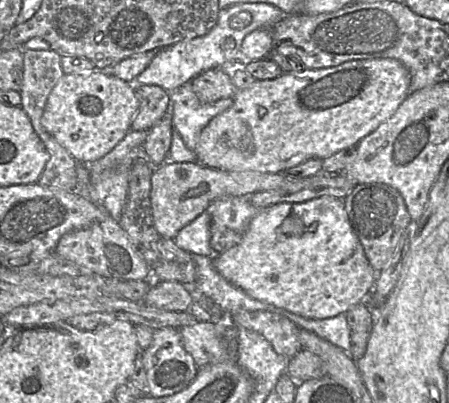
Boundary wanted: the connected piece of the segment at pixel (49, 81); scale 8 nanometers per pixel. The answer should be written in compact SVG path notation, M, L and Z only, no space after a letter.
M25 49L23 51L24 51L23 76L22 76L21 87L20 90L18 91L21 97L20 107L24 110L24 112L28 116L35 133L37 134L39 139L41 139L35 127L33 126L33 121L29 110L34 110L36 107L38 113L41 113L42 116L43 109L45 107L45 103L49 93L63 75L63 71L61 68L61 56L52 49L48 50Z

